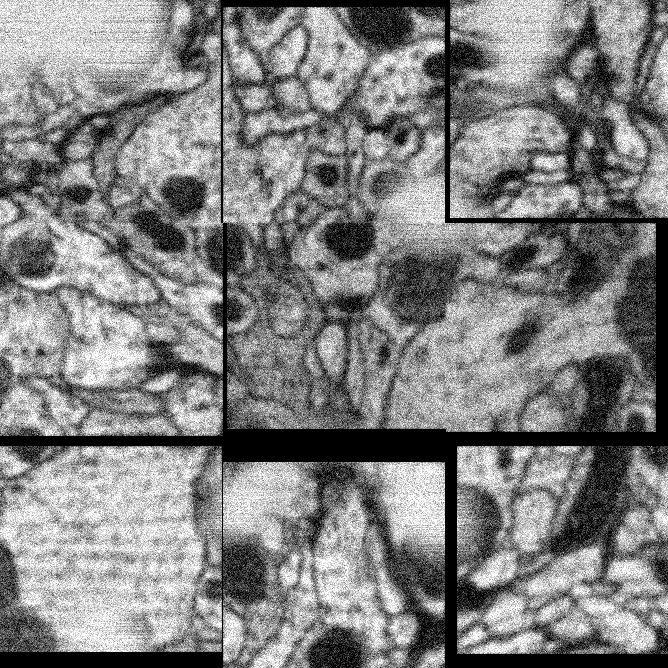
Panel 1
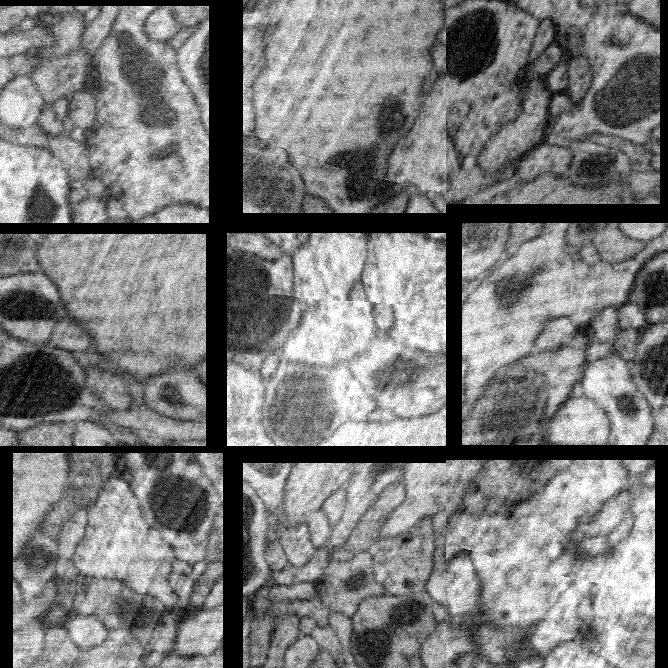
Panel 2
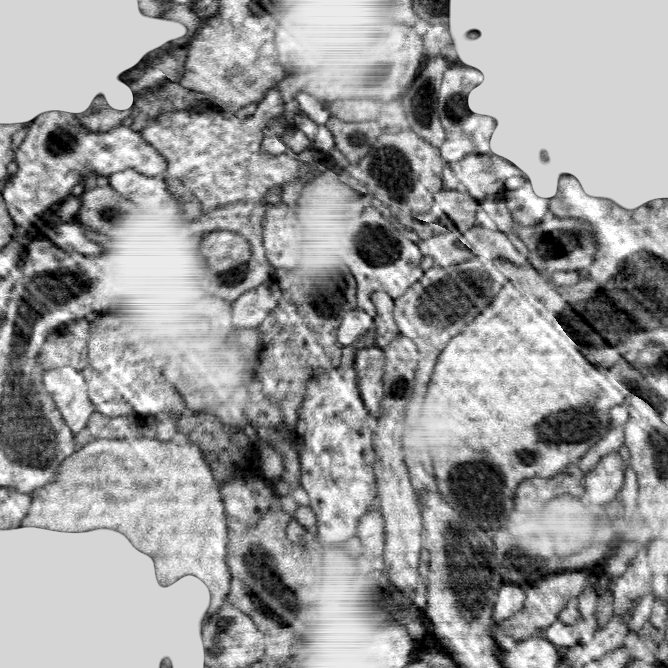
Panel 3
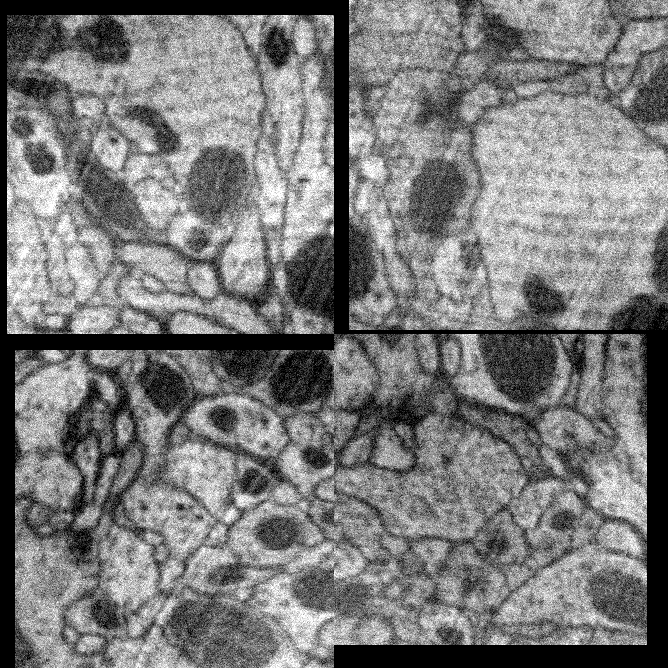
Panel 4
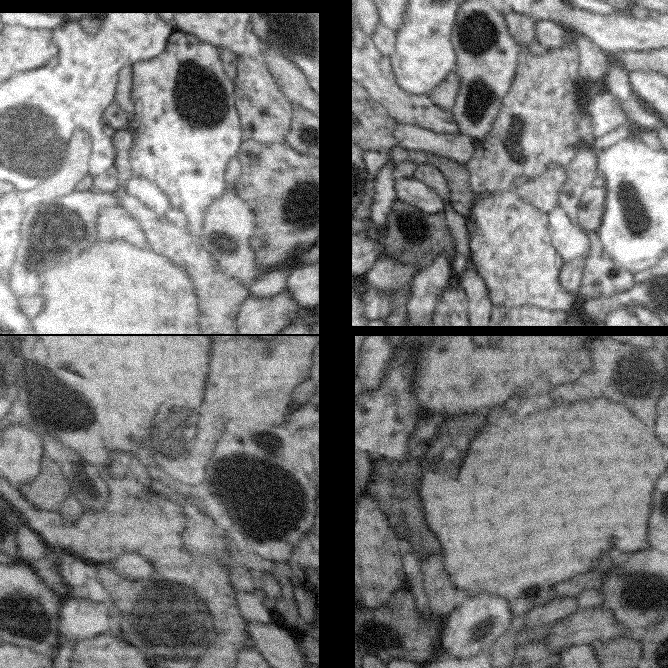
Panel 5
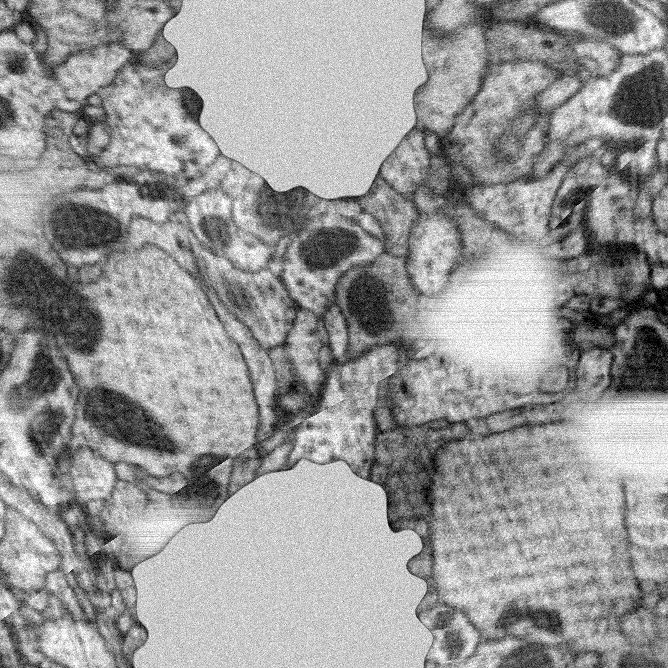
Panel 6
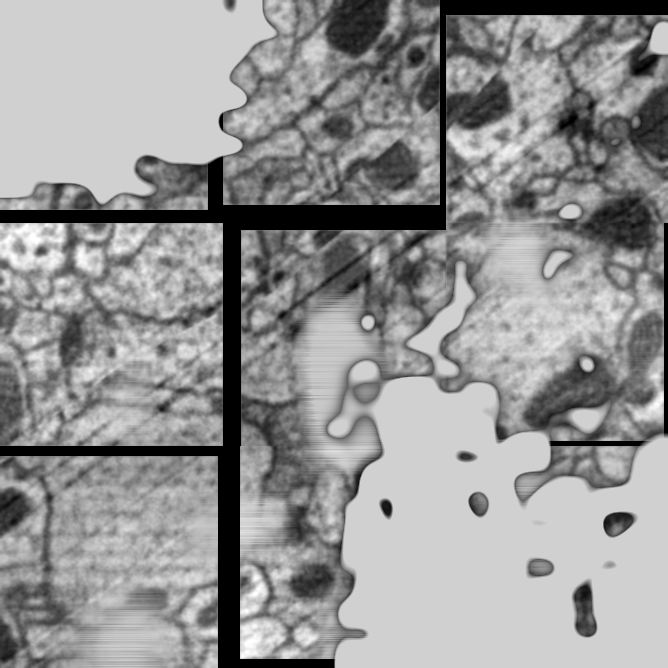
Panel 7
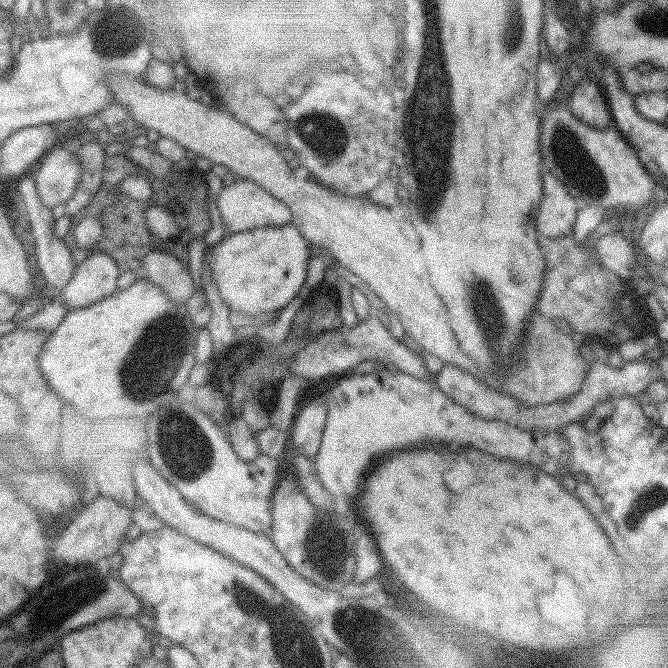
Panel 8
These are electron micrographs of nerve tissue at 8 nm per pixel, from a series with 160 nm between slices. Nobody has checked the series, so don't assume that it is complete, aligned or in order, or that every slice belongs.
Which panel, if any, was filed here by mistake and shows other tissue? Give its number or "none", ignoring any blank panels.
8

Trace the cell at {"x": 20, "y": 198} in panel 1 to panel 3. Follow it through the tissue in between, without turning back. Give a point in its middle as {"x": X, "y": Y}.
{"x": 24, "y": 442}

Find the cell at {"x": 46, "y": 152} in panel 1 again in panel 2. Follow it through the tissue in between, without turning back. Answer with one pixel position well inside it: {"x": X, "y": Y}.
{"x": 345, "y": 319}

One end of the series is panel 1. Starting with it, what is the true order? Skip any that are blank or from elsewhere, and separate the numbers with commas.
1, 4, 3, 6, 7, 5, 2

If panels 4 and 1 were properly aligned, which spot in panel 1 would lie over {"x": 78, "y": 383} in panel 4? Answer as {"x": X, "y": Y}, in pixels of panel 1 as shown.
{"x": 645, "y": 50}

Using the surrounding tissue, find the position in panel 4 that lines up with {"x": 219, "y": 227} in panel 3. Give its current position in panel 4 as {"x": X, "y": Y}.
{"x": 476, "y": 549}

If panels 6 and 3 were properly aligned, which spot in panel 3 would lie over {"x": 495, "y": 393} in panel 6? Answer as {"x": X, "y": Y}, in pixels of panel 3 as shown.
{"x": 170, "y": 387}

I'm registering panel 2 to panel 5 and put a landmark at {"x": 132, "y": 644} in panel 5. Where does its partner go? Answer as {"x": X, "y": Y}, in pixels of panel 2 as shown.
{"x": 557, "y": 418}

